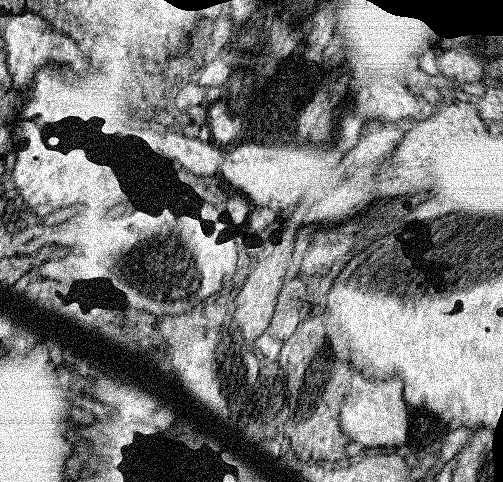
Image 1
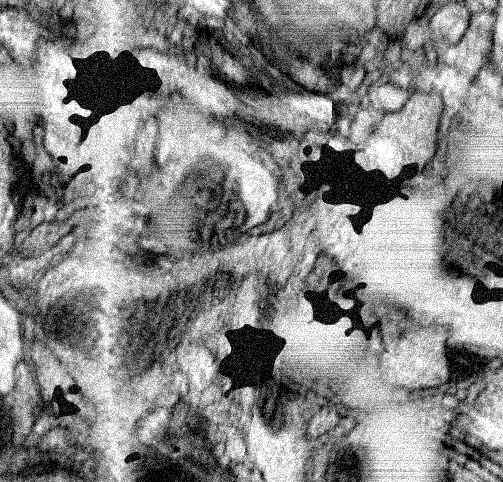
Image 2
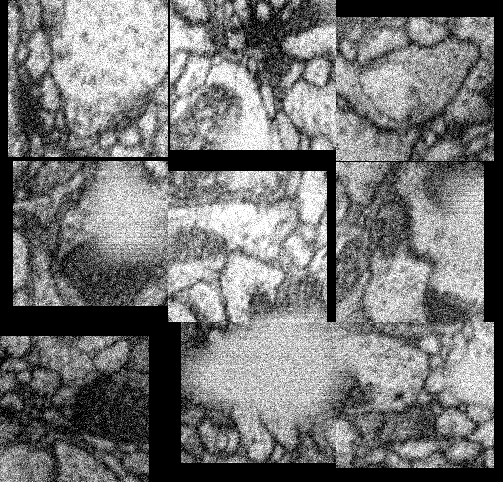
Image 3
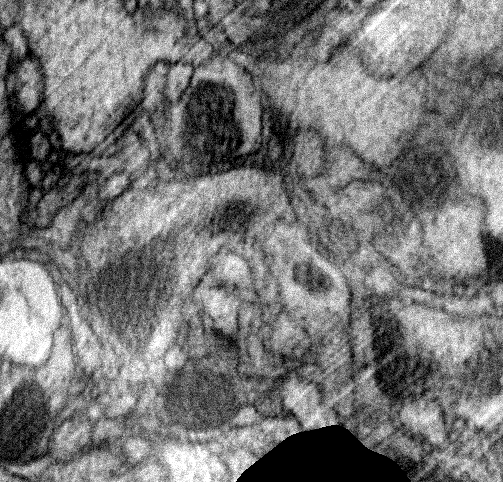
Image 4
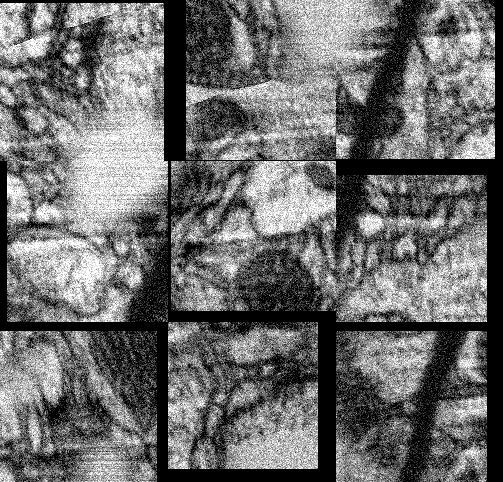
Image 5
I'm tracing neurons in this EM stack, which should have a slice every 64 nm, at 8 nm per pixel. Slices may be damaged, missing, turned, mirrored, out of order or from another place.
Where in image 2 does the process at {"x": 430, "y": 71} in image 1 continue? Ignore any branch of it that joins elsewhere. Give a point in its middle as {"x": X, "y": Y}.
{"x": 415, "y": 32}

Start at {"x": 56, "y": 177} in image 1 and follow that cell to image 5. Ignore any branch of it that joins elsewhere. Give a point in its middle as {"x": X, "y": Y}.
{"x": 460, "y": 308}

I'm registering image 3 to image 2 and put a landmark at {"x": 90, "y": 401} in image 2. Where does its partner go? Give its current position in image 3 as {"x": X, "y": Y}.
{"x": 38, "y": 352}

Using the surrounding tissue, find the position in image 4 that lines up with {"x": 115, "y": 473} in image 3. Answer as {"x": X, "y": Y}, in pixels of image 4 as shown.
{"x": 220, "y": 457}

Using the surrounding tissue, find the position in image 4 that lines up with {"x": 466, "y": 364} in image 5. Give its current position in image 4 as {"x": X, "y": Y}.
{"x": 252, "y": 130}

